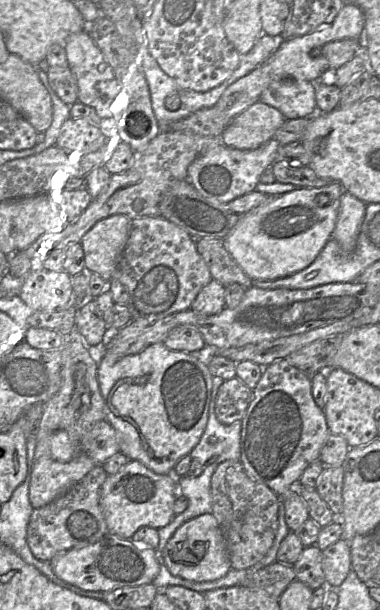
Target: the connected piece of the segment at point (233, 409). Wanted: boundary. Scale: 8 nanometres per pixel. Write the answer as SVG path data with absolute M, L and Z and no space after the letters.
M237 376L224 380L216 397L217 419L225 425L241 420L252 400L252 394L253 391Z

